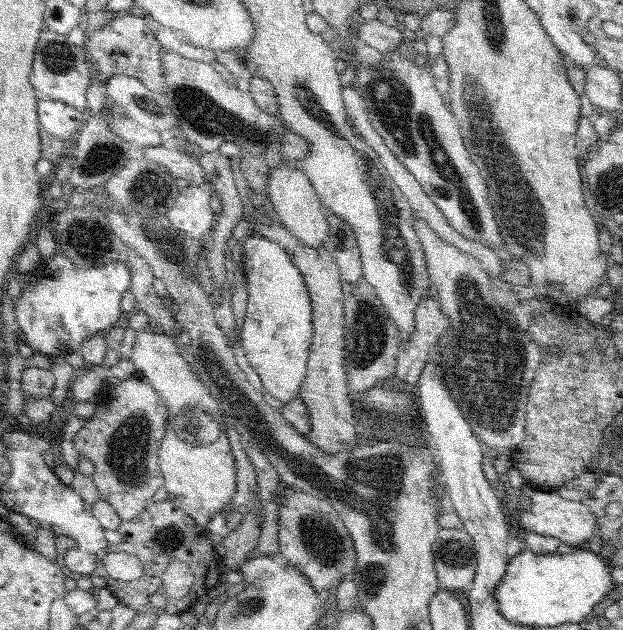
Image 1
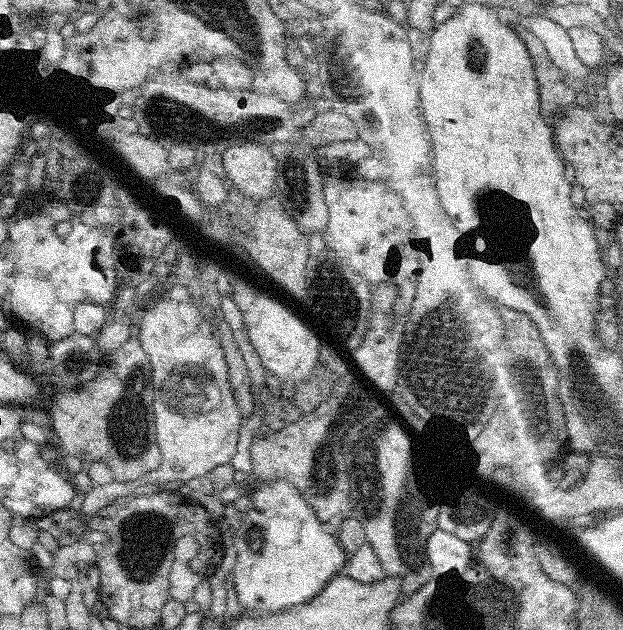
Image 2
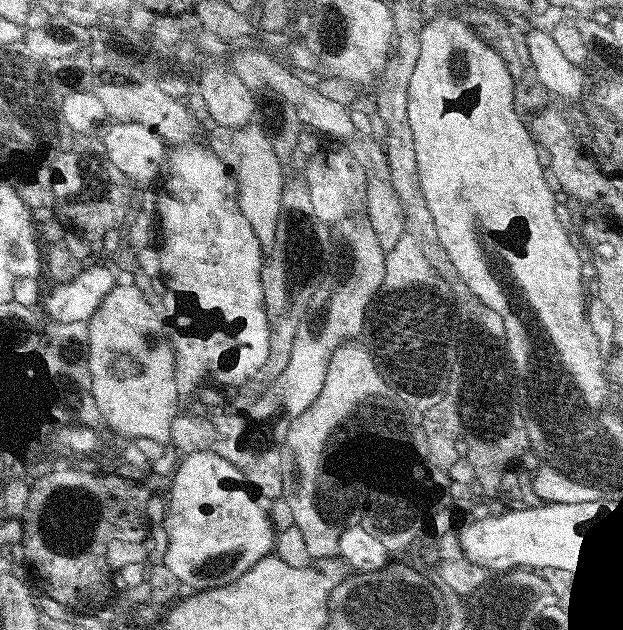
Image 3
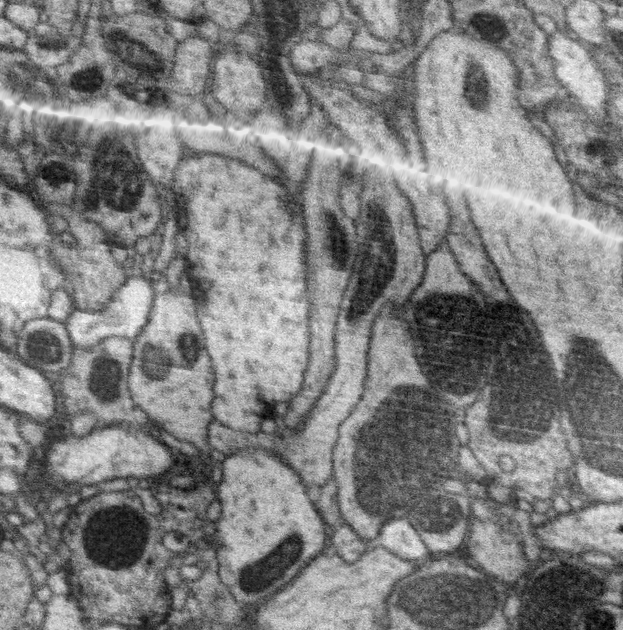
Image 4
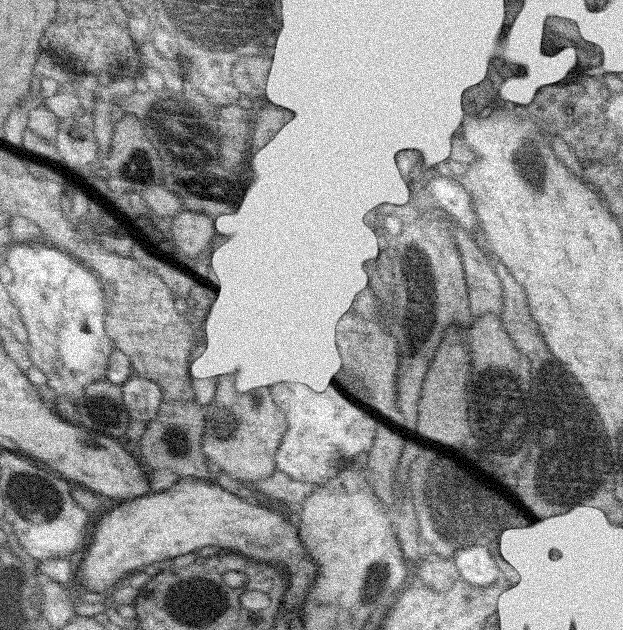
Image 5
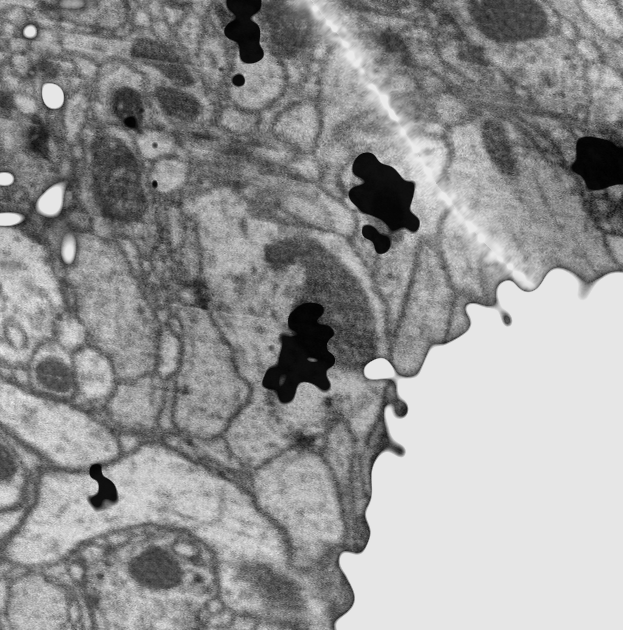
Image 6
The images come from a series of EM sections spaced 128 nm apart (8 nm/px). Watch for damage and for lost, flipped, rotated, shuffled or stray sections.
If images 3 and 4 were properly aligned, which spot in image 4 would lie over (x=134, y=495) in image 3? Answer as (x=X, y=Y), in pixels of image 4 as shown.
(x=177, y=505)

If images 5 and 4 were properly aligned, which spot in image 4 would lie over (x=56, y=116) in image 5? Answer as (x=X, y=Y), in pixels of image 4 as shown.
(x=15, y=23)

